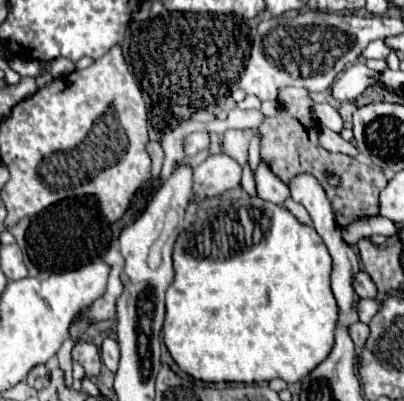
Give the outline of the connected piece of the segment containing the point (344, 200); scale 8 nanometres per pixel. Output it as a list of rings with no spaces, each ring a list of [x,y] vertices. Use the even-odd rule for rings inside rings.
[[[283,88],[279,92],[279,100],[283,102],[277,116],[265,118],[265,122],[257,128],[261,132],[261,158],[271,166],[271,170],[287,184],[293,176],[301,172],[313,174],[327,192],[327,198],[333,204],[333,212],[337,224],[341,228],[349,226],[357,218],[377,216],[379,214],[379,192],[385,188],[387,178],[381,170],[365,166],[351,156],[331,154],[317,140],[317,124],[309,116],[313,100],[305,88]],[[329,174],[339,178],[337,186],[329,184]]]

